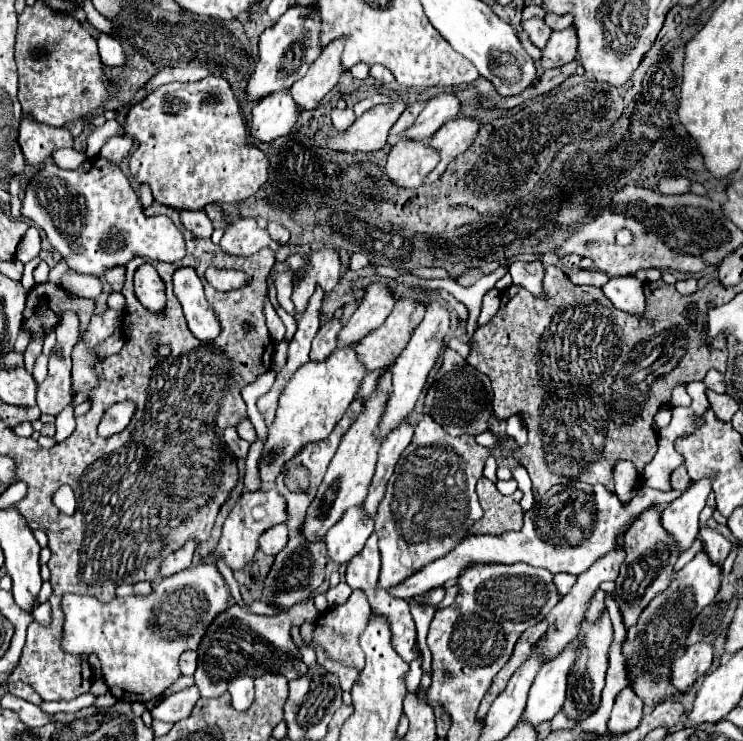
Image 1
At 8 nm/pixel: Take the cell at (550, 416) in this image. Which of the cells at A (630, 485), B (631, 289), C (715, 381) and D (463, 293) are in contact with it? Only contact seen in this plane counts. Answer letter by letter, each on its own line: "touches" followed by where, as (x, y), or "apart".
A: touches (613, 467)
B: touches (626, 311)
C: touches (712, 369)
D: touches (471, 337)

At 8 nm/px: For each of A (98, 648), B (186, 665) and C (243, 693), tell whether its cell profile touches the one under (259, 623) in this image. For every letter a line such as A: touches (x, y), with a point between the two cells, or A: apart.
A: touches (212, 623)
B: touches (196, 663)
C: touches (237, 676)

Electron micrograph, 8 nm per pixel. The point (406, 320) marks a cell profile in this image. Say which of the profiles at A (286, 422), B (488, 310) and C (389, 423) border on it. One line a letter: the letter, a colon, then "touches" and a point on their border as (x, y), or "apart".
A: touches (359, 360)
B: apart
C: touches (411, 335)

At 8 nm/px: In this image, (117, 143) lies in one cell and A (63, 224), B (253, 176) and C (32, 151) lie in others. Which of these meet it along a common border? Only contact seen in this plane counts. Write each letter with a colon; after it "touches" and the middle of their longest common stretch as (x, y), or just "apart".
A: touches (108, 159)
B: touches (131, 139)
C: apart

